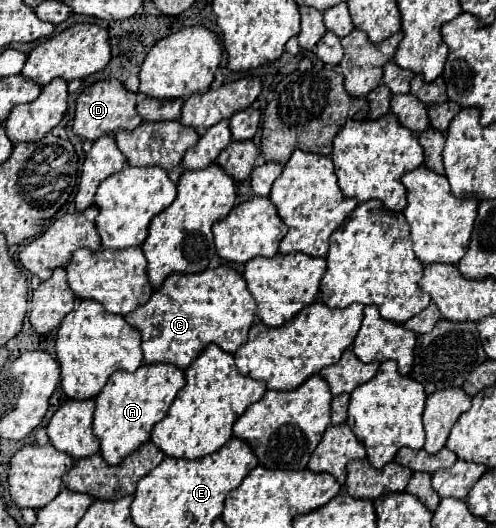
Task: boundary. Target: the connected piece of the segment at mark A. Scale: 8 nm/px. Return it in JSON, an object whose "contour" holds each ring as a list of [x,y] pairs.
{"contour":[[[142,364],[136,372],[114,372],[100,390],[94,410],[94,434],[100,440],[100,452],[108,464],[120,464],[124,456],[150,440],[150,430],[160,422],[184,384],[184,370],[172,364]]]}

